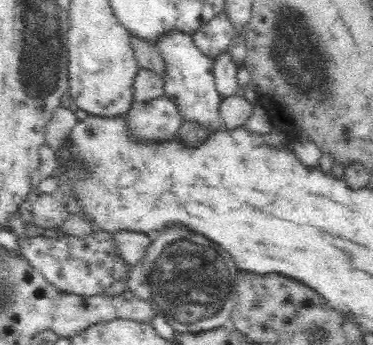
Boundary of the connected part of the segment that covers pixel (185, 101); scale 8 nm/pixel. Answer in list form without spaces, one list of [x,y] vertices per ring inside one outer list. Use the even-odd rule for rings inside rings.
[[[177,30],[163,32],[153,42],[162,60],[161,76],[165,84],[165,95],[175,101],[185,118],[211,123],[213,125],[211,130],[223,127],[224,123],[218,114],[223,96],[216,87],[214,58],[207,56],[201,48],[198,48],[194,36],[187,32]]]

